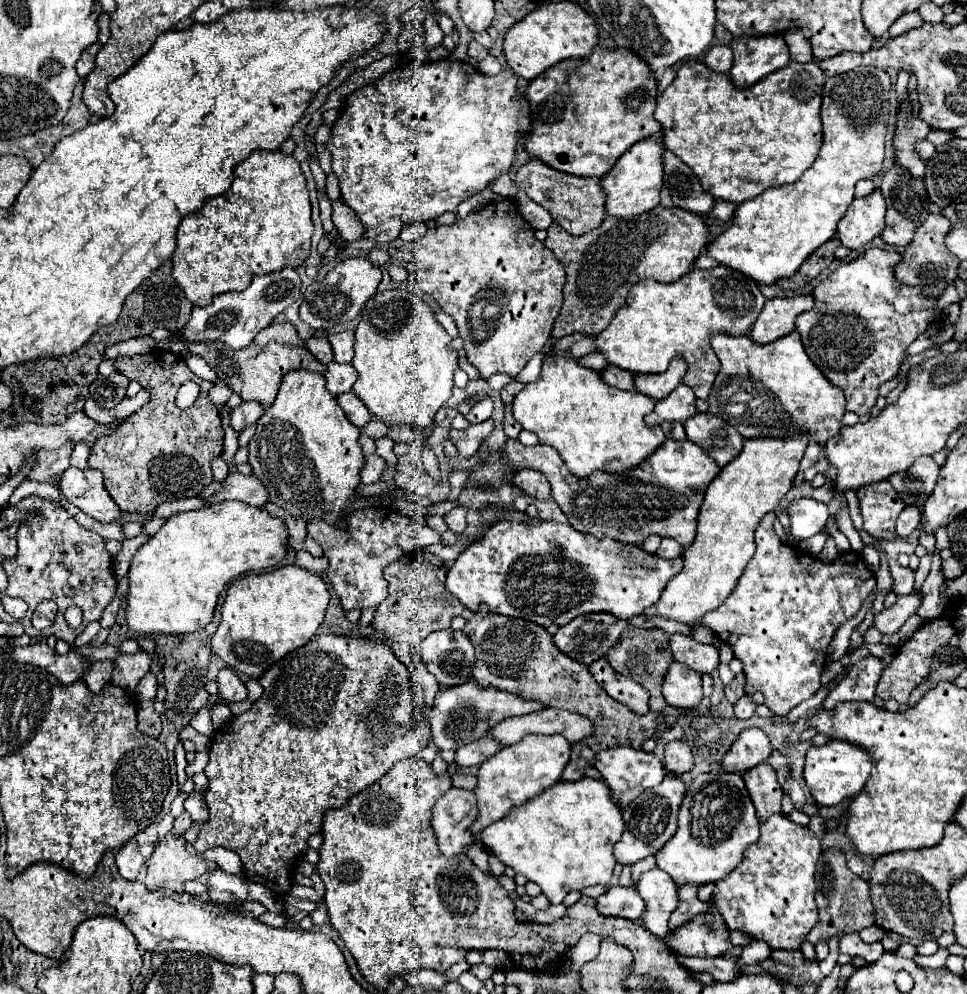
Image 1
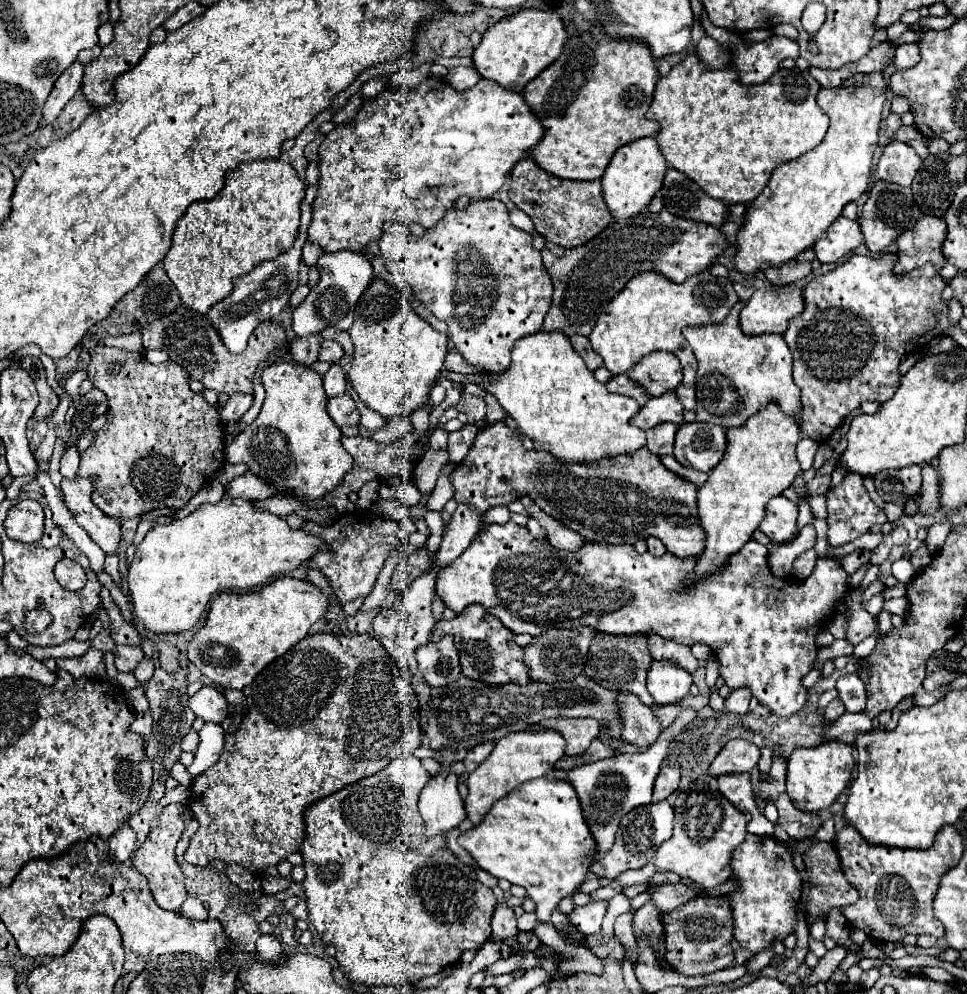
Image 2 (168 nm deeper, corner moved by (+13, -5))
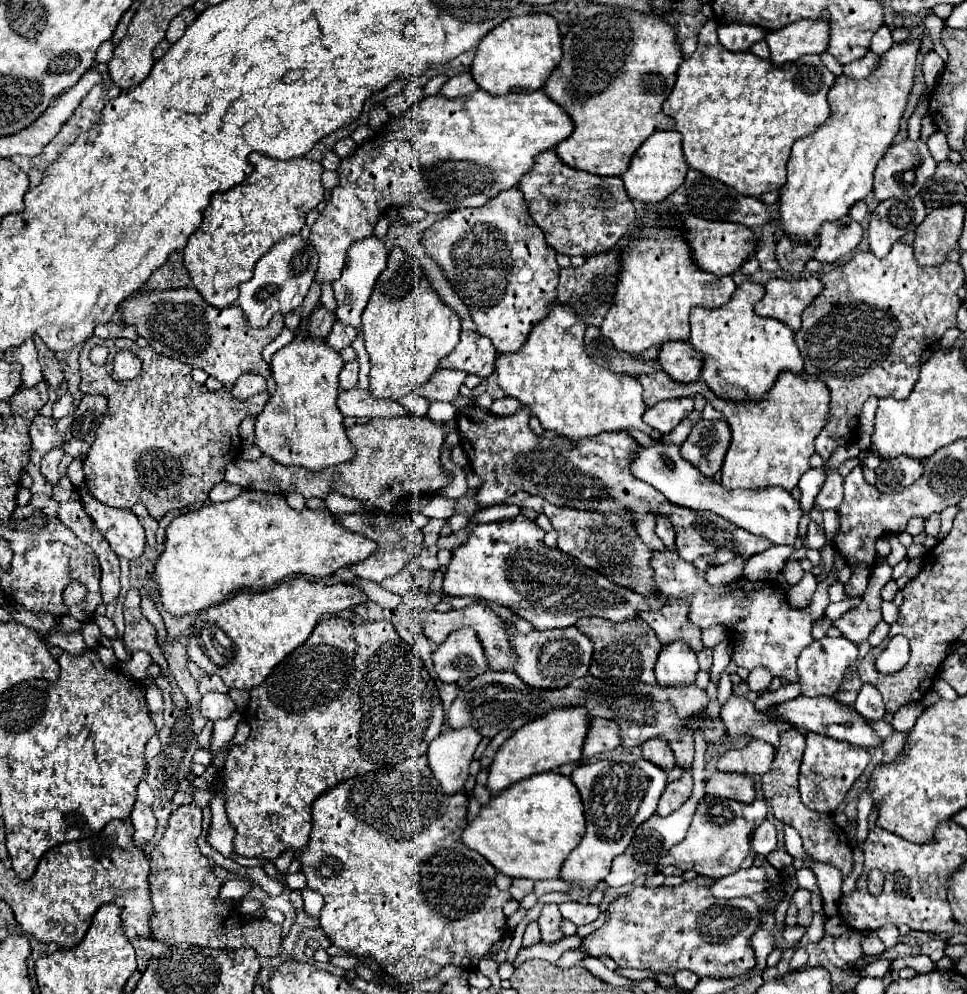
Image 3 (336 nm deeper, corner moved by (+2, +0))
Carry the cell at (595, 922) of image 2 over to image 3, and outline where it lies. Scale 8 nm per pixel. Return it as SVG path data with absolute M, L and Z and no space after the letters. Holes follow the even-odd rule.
M565 902L559 904L559 910L563 914L565 920L577 924L577 926L585 926L591 924L593 920L597 920L599 916L599 908L593 904L579 904L579 902Z

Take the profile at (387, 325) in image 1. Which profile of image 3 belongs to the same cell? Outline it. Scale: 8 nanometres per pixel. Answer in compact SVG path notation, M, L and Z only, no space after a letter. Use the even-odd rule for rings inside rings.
M391 248L387 268L377 278L363 312L363 338L371 358L369 392L379 398L399 400L425 384L461 334L461 318L431 288L425 270L401 248Z

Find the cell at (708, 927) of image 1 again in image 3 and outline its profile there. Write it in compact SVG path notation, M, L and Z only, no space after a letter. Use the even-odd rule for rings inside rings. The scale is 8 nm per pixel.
M697 876L681 886L657 886L657 888L633 888L609 904L609 920L603 928L595 930L583 940L583 948L599 958L609 956L619 968L639 968L661 974L675 974L679 970L691 970L699 978L735 978L743 976L755 966L755 954L751 936L759 930L763 910L751 898L715 898L709 888L715 878Z

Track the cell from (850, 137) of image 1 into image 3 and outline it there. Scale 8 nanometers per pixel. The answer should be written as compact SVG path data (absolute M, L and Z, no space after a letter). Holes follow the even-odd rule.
M919 38L893 44L879 56L881 62L875 72L863 80L837 76L827 94L831 116L811 136L793 144L787 182L779 200L779 220L793 240L811 240L819 234L823 222L839 220L857 200L871 194L873 170L899 132L899 122L913 90L919 44Z

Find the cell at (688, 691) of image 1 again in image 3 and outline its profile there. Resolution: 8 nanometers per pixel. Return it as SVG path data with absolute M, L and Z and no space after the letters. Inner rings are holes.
M681 640L661 648L655 664L655 676L661 686L689 686L695 682L697 672L697 656Z

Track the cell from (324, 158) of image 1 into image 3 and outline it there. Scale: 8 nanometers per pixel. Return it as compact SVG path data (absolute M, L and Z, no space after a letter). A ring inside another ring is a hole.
M301 234L289 236L287 240L281 240L267 252L255 266L255 274L249 282L241 284L241 294L237 304L245 312L249 324L253 328L263 328L269 324L271 316L275 312L291 312L295 310L303 298L307 296L307 290L315 278L317 272L317 252L315 246L311 246L307 240L301 238Z

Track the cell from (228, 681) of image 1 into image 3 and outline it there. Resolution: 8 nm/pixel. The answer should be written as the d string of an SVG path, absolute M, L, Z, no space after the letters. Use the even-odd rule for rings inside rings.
M209 692L201 700L201 714L209 720L219 720L219 718L229 718L235 712L235 704L227 694L217 694Z

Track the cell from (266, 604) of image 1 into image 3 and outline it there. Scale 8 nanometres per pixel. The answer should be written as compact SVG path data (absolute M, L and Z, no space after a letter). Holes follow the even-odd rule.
M295 576L263 592L239 592L231 600L195 616L187 656L203 672L217 674L227 688L251 690L263 684L271 670L309 638L323 614L349 610L367 600L367 594L357 586L323 586L303 576Z

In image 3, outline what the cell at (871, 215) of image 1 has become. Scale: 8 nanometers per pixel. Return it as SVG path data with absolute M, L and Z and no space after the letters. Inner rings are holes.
M843 216L835 222L823 224L819 230L819 246L813 252L813 260L835 262L841 256L853 252L863 238L863 228L851 216Z

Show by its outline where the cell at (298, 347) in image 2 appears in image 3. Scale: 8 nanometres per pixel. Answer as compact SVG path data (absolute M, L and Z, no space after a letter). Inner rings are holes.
M319 306L319 308L315 308L315 310L311 312L307 332L309 332L313 338L327 338L327 334L331 332L333 322L335 322L335 312L327 310L325 306Z

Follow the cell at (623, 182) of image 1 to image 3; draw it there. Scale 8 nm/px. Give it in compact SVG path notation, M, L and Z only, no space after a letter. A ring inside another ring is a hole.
M663 130L655 132L641 144L629 164L629 170L623 174L623 182L631 200L661 202L685 182L687 170L689 164L681 152L681 134L677 130Z

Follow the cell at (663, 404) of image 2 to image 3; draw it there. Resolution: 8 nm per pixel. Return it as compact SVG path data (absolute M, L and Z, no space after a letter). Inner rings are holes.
M673 398L647 408L643 414L645 424L659 430L661 434L669 434L689 412L693 410L693 398Z

